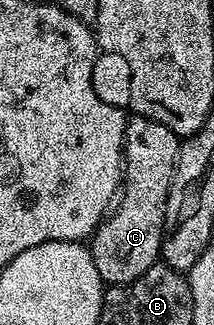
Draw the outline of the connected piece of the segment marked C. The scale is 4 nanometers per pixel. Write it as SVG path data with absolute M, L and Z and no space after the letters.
M132 114L129 117L124 133L122 189L119 191L114 209L105 217L90 239L94 268L98 268L98 276L108 286L128 286L134 280L138 280L142 272L157 265L160 258L160 245L164 239L166 200L176 171L176 157L180 151L180 144L181 139L170 128L166 128L166 124L158 124L158 120L150 120L141 114Z

